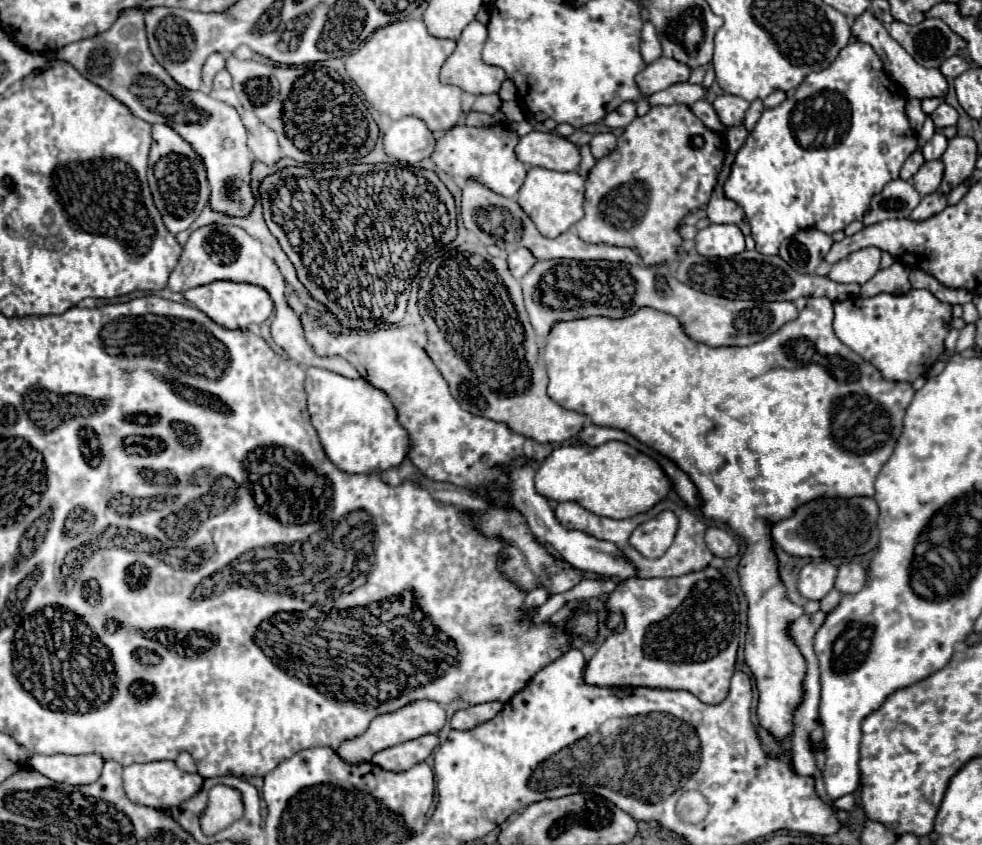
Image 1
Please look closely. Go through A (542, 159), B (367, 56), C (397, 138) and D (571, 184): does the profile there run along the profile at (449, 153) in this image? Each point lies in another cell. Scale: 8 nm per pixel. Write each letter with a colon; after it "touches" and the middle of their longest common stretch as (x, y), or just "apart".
A: touches (517, 156)
B: touches (450, 127)
C: touches (434, 147)
D: touches (523, 182)

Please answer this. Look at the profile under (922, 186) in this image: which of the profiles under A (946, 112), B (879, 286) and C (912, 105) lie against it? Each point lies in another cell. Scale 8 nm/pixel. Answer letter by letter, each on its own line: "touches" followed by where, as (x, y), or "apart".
A: apart
B: apart
C: apart

